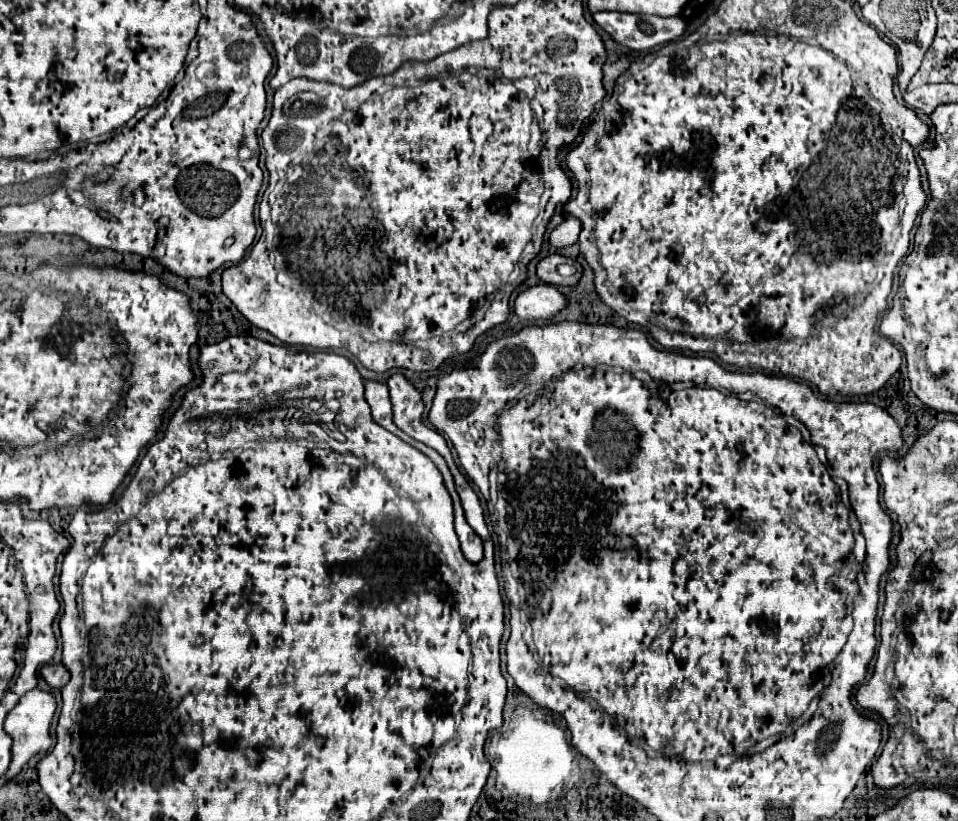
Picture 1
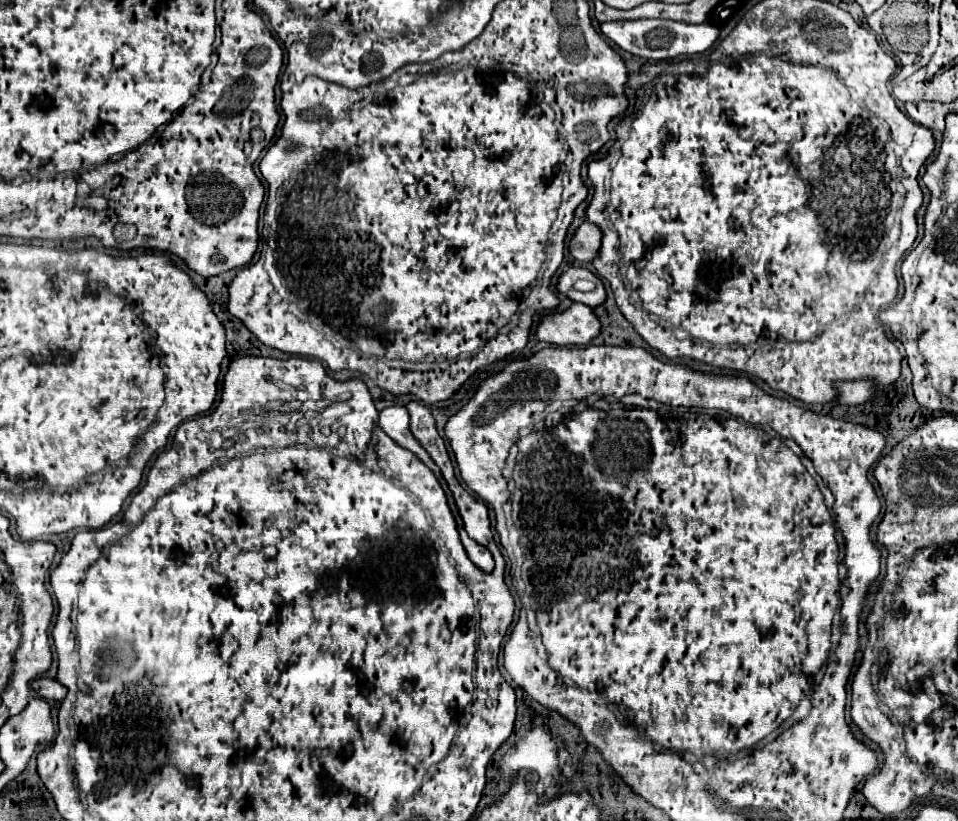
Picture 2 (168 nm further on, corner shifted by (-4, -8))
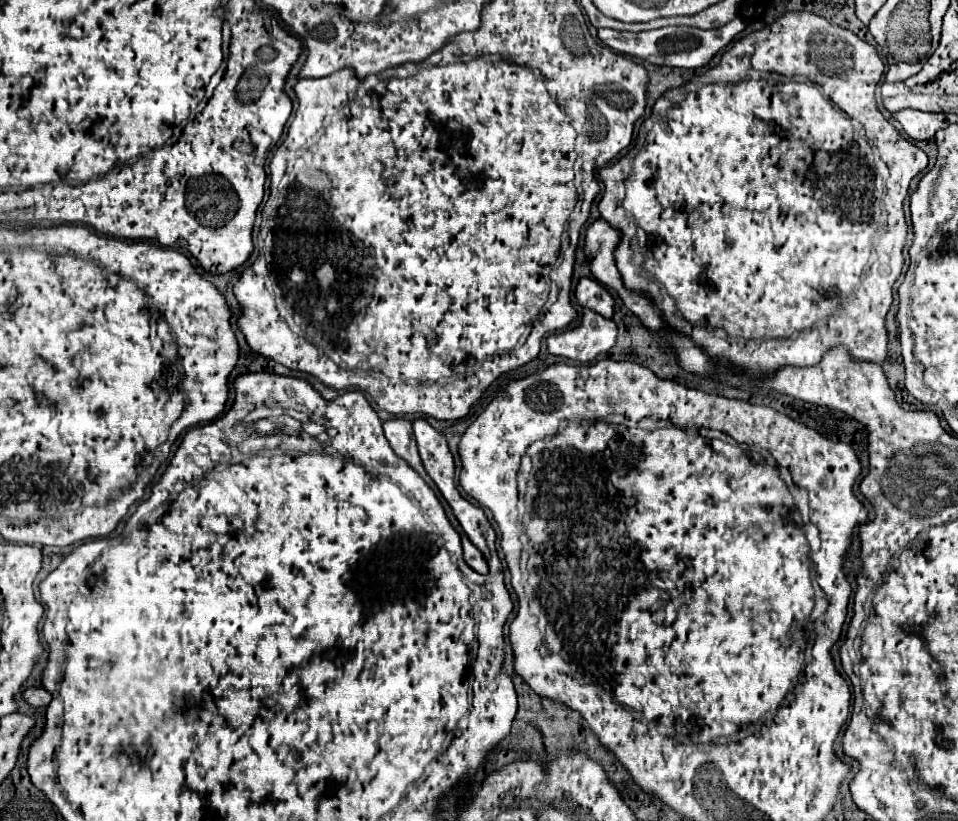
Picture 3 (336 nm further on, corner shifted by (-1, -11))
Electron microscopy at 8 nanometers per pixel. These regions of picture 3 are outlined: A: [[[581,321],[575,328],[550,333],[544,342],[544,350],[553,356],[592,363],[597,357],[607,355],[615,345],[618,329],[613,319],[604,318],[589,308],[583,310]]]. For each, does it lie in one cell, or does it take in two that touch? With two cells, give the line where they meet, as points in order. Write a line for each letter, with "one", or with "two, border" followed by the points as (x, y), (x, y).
A: one

